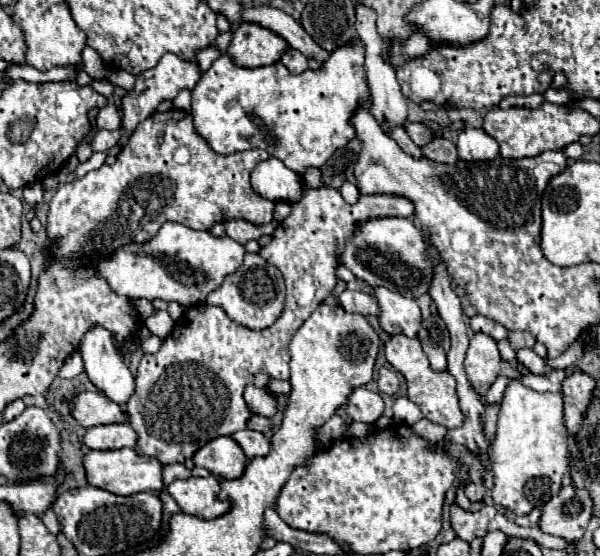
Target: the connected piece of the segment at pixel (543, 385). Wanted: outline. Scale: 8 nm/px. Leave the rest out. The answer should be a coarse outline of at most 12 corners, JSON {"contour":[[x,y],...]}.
{"contour":[[563,369],[545,375],[523,375],[521,383],[535,391],[561,391]]}

